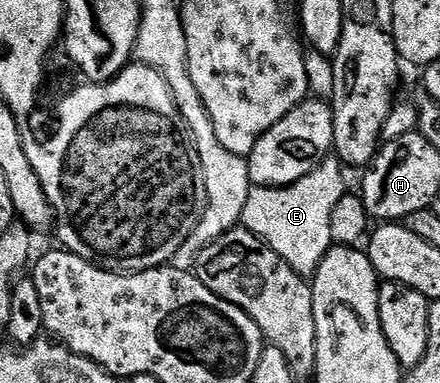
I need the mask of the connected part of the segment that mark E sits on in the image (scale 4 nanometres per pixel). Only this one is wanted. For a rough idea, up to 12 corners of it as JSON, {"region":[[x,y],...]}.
{"region":[[344,164],[252,186],[242,226],[296,273],[333,246]]}

